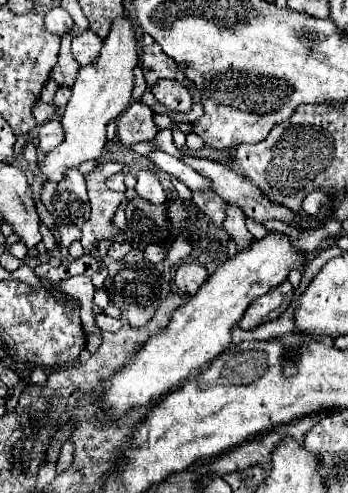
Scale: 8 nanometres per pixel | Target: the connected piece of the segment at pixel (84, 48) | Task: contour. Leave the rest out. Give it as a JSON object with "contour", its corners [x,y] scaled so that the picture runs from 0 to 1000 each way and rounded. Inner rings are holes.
{"contour":[[[253,59],[253,63],[241,63],[207,79],[207,108],[230,132],[253,132],[259,120],[282,116],[276,108],[282,108],[287,91],[293,91],[293,83],[282,79],[282,71]]]}

